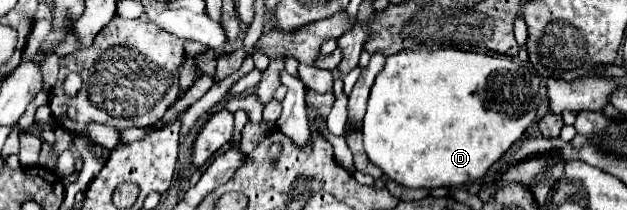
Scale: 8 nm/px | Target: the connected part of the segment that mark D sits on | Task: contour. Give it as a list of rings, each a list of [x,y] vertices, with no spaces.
[[[439,49],[439,51],[401,51],[395,55],[387,57],[387,63],[383,71],[377,75],[369,103],[367,103],[367,113],[363,119],[363,141],[365,141],[365,153],[367,157],[383,169],[385,175],[389,175],[393,181],[411,187],[411,189],[435,189],[435,187],[461,187],[461,185],[471,185],[475,181],[481,181],[487,171],[497,163],[509,149],[515,145],[525,129],[537,119],[537,107],[541,99],[545,97],[545,81],[537,71],[531,67],[521,67],[519,57],[493,57],[489,53],[475,53],[475,51],[459,51],[459,49]]]

